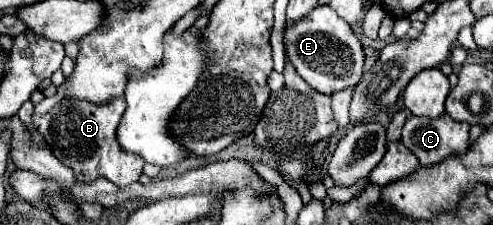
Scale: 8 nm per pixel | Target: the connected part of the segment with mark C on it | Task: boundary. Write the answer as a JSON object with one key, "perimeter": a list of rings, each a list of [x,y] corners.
{"perimeter":[[[448,113],[440,117],[408,117],[402,129],[402,143],[420,159],[420,165],[430,167],[448,155],[464,153],[470,147],[468,123],[454,121]]]}

